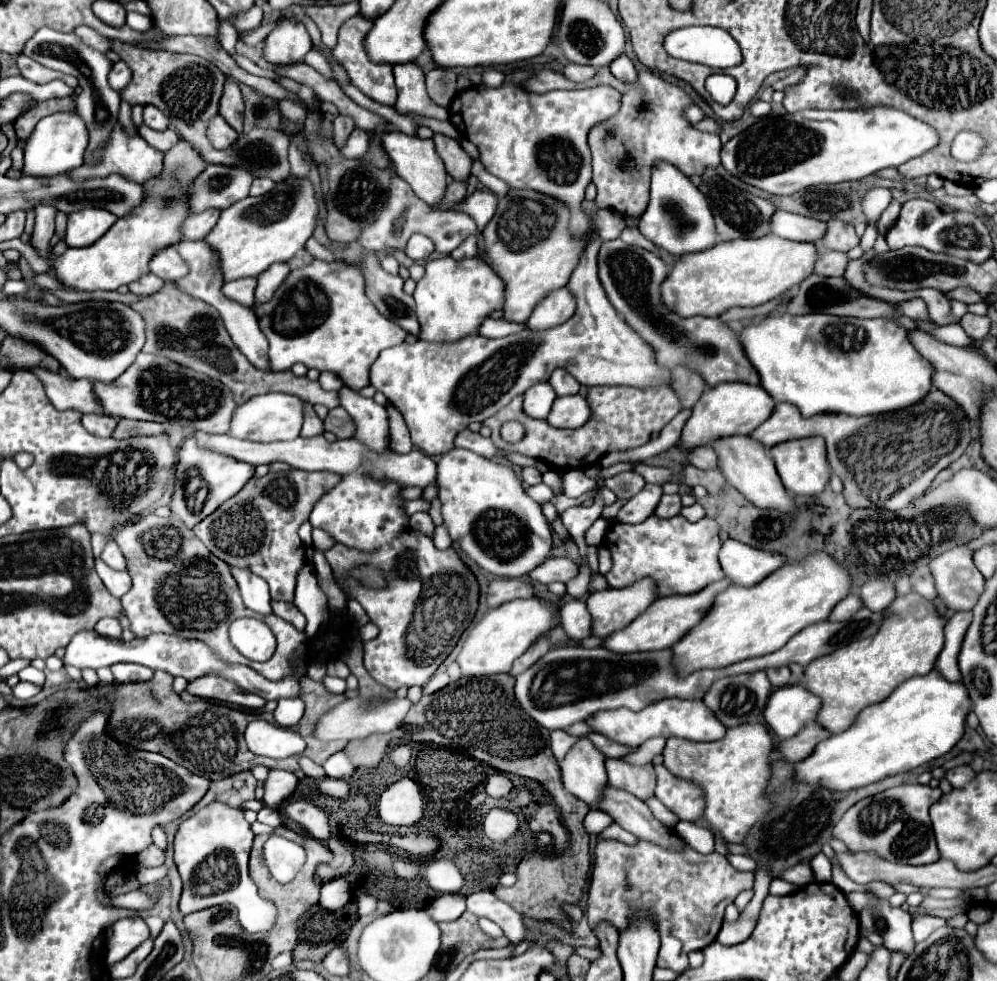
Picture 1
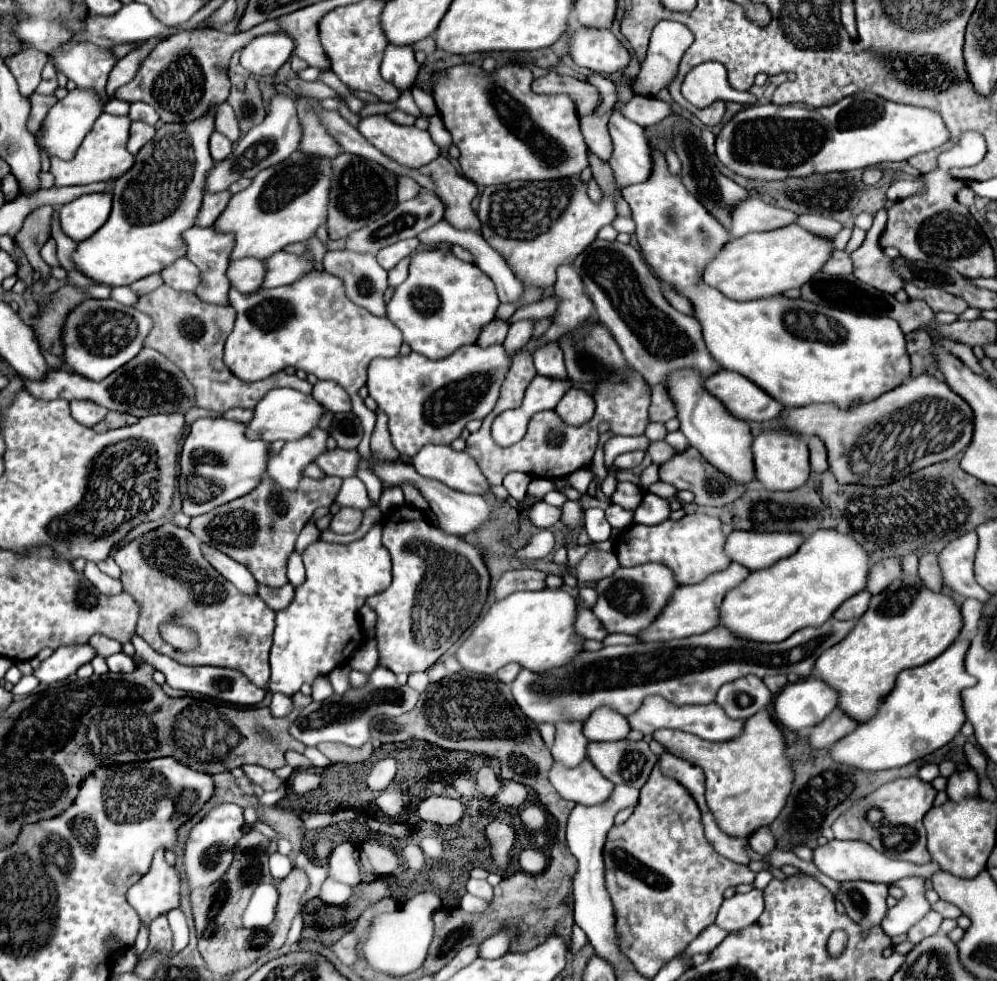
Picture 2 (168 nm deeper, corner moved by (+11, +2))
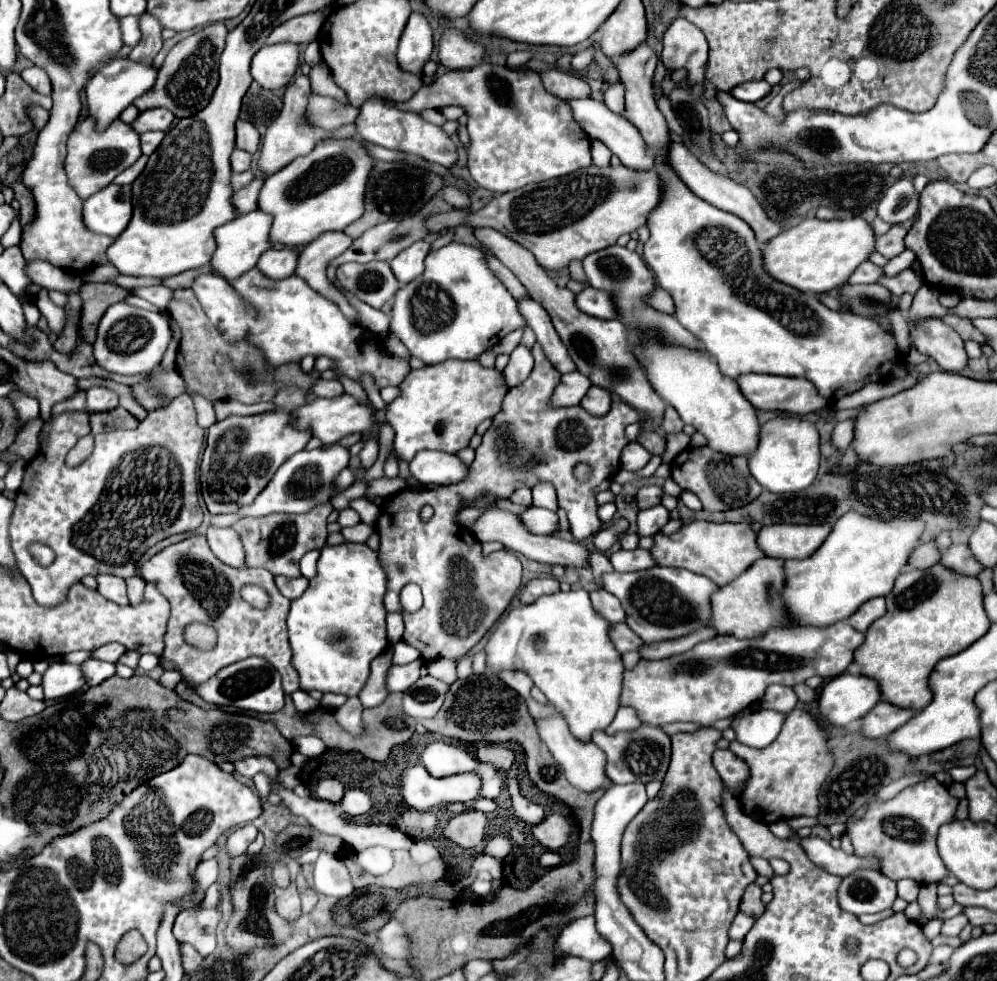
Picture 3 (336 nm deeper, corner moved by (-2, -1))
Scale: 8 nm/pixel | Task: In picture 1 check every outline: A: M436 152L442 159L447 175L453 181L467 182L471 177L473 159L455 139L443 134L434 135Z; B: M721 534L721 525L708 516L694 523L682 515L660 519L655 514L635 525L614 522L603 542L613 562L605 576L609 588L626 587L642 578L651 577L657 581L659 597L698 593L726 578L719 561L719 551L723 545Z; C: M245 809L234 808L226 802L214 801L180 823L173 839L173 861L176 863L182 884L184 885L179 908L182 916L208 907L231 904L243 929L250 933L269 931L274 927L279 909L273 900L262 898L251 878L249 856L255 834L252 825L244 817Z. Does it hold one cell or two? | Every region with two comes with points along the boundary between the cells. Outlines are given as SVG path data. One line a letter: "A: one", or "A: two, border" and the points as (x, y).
A: one
B: one
C: one

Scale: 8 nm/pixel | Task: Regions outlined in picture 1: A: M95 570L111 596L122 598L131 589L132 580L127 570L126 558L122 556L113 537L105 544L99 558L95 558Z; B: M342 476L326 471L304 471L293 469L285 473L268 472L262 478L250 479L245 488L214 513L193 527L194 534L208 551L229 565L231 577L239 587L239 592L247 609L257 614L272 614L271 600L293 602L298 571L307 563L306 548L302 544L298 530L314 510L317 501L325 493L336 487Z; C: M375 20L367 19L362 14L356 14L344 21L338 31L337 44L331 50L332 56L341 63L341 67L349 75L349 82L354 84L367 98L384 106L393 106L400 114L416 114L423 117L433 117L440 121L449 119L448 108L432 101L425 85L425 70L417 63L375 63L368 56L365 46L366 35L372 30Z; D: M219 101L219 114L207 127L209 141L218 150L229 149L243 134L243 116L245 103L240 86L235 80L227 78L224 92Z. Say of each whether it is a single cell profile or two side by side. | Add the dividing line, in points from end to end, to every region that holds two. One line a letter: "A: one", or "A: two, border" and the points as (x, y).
A: two, border (99, 557), (112, 568), (126, 570)
B: two, border (229, 566), (235, 565), (249, 568), (261, 576), (268, 586), (271, 599)
C: two, border (393, 65), (392, 73), (396, 88), (394, 106)
D: two, border (218, 114), (229, 124), (238, 134)

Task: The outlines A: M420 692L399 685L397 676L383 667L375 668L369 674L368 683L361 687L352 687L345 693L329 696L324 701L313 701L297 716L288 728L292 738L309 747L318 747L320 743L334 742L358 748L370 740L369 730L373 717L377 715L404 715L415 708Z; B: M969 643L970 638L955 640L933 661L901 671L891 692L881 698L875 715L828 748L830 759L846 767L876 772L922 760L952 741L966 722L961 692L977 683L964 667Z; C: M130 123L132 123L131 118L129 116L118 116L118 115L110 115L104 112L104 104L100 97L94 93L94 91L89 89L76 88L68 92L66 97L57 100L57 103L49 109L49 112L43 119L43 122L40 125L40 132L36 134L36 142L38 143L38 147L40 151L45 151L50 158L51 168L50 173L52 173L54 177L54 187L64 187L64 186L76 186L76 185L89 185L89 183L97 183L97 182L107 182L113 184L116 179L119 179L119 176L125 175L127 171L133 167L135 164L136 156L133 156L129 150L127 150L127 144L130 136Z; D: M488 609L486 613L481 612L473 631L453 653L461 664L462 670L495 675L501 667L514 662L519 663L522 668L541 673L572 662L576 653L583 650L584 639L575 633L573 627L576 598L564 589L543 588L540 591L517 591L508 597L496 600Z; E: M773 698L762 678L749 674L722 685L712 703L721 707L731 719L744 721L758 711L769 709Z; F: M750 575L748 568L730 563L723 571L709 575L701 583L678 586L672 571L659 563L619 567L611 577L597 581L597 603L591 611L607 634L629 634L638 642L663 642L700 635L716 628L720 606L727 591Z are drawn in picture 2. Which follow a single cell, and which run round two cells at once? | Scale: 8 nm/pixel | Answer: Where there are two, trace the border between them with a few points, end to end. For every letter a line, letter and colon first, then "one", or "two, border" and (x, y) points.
A: one
B: one
C: two, border (103, 111), (93, 122), (70, 159), (50, 158)
D: one
E: one
F: two, border (678, 586), (656, 616), (636, 635)

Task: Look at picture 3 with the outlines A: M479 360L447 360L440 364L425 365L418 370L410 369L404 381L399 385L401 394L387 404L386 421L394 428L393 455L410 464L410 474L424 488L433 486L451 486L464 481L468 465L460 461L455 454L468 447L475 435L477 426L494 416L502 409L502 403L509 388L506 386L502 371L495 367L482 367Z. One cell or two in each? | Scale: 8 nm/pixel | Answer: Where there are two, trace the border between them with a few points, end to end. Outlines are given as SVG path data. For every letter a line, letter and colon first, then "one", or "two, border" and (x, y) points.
A: two, border (454, 454), (447, 451), (425, 448), (420, 449), (409, 462)

